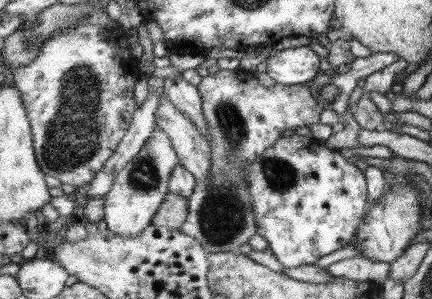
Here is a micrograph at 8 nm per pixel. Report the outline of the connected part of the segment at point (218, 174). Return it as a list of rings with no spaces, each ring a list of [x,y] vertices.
[[[223,69],[213,75],[208,74],[202,77],[197,87],[202,95],[201,108],[203,116],[207,119],[209,138],[211,138],[210,174],[206,182],[197,182],[194,193],[188,197],[189,217],[178,230],[197,239],[208,252],[233,252],[248,243],[259,230],[254,210],[254,197],[248,190],[249,185],[244,182],[244,167],[256,161],[267,149],[275,146],[283,138],[283,132],[287,129],[311,127],[320,123],[322,106],[305,84],[287,86],[276,83],[265,87],[257,80],[255,74],[240,69],[236,71]]]

